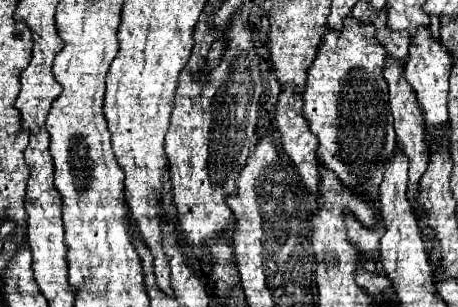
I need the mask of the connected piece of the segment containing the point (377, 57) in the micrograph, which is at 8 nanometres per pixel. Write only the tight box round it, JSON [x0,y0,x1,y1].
[303,17,397,263]

